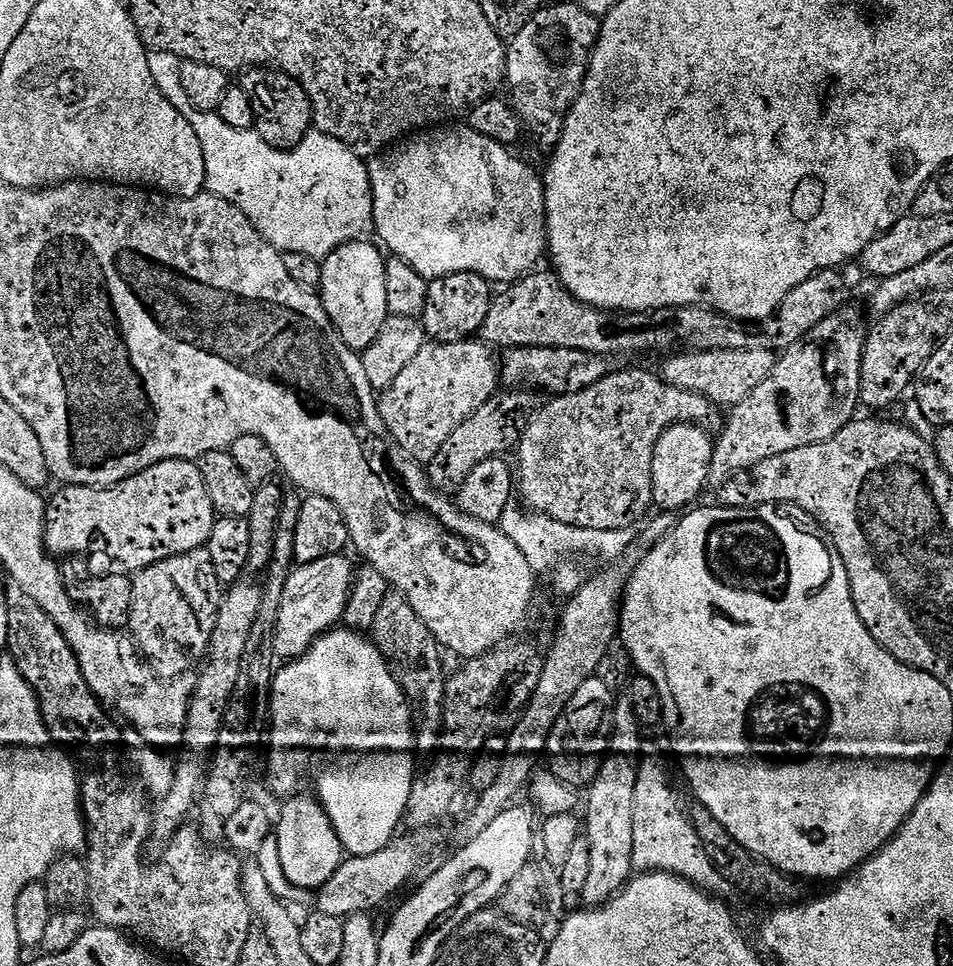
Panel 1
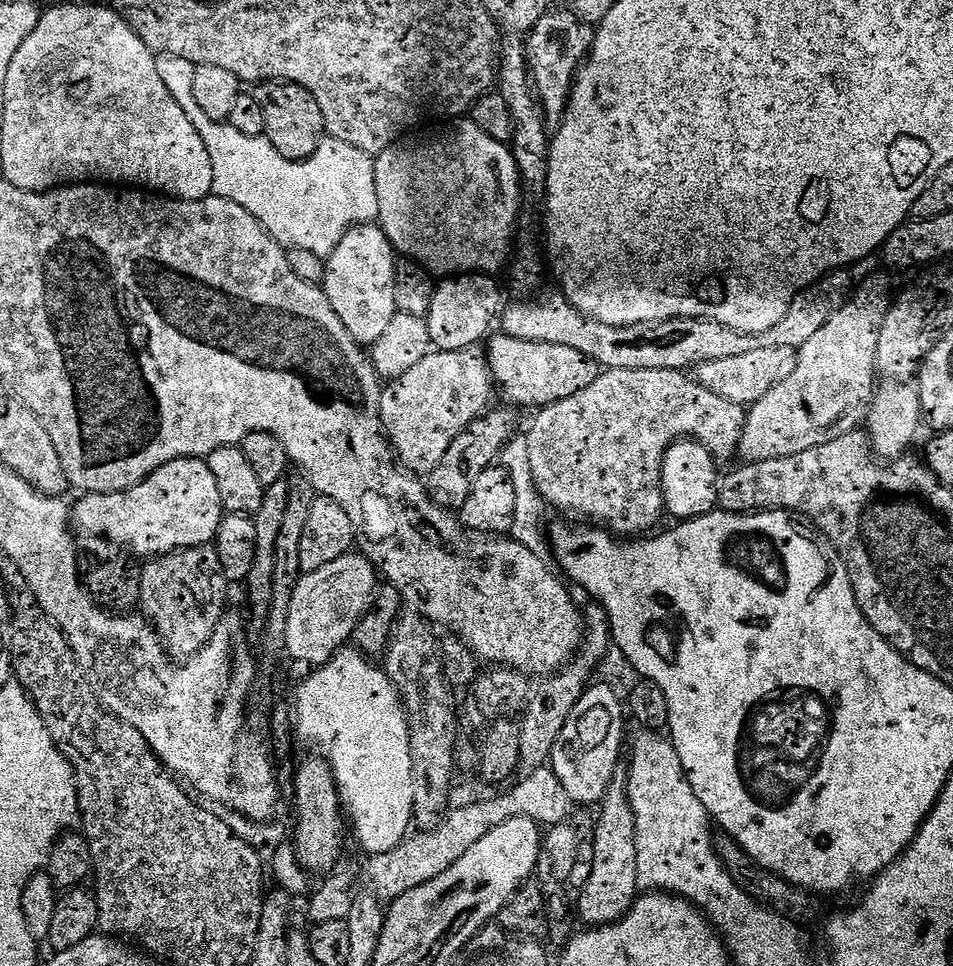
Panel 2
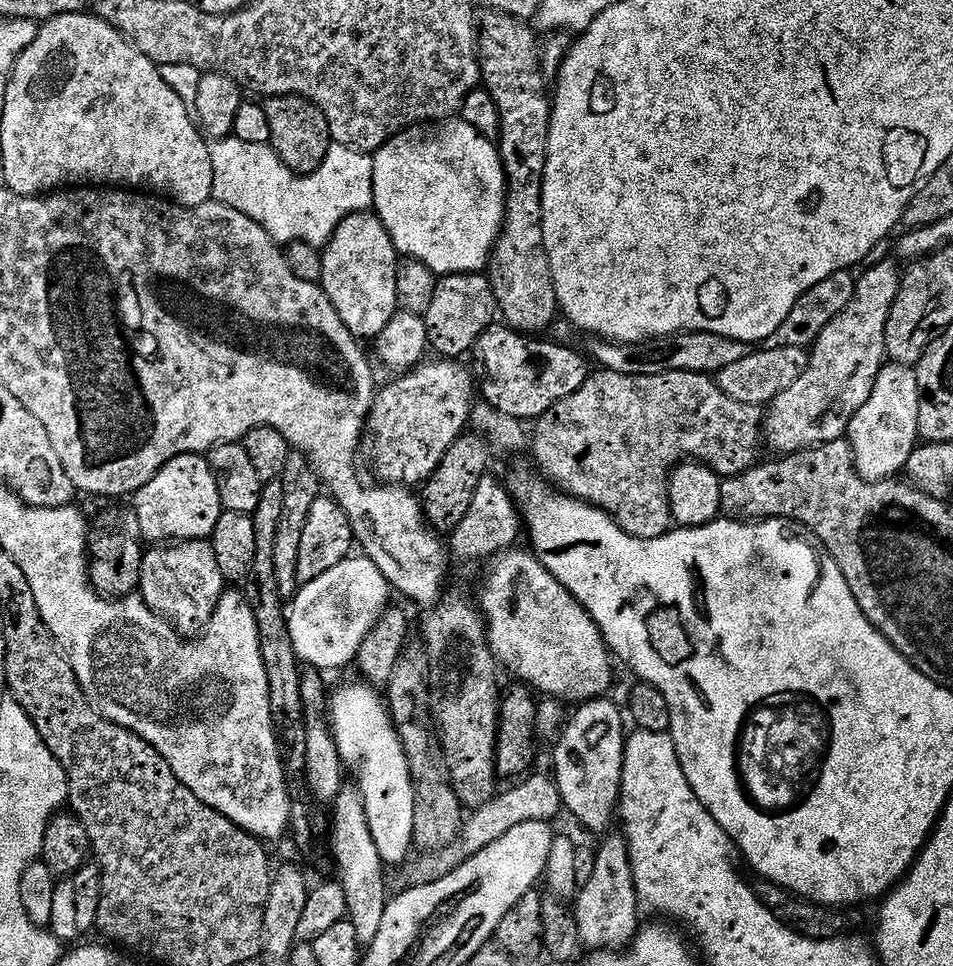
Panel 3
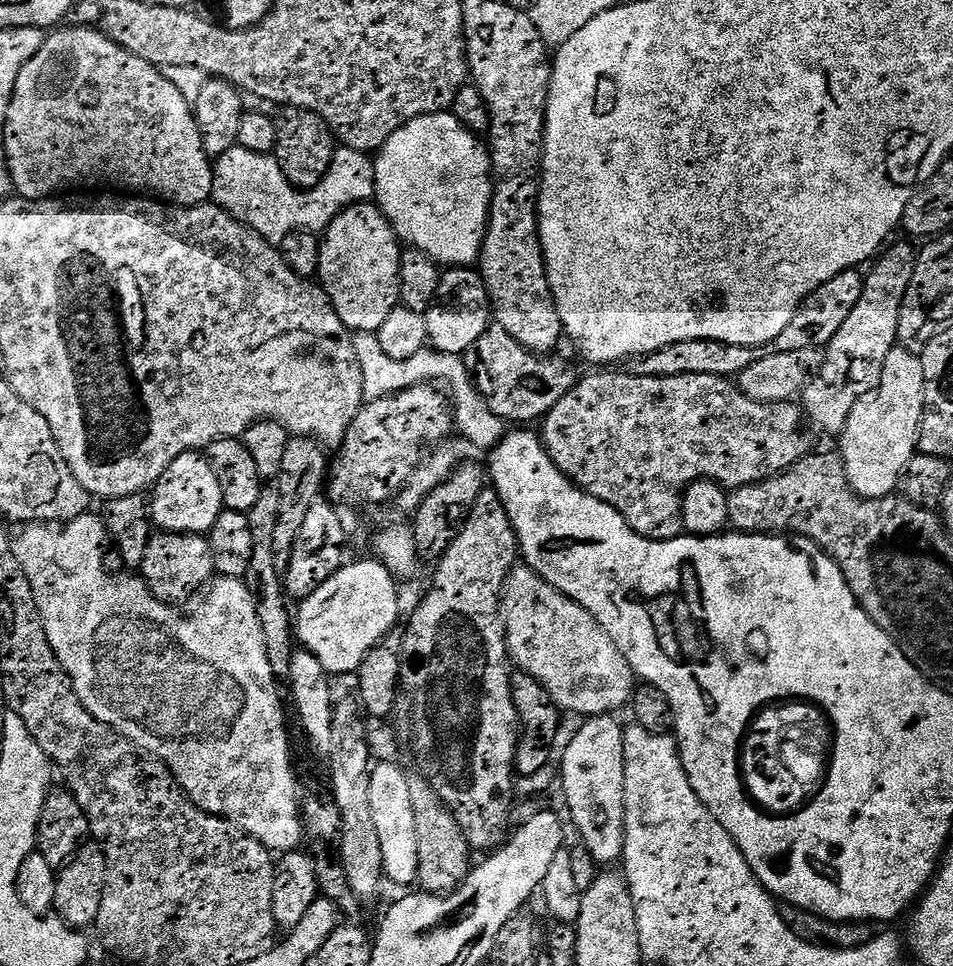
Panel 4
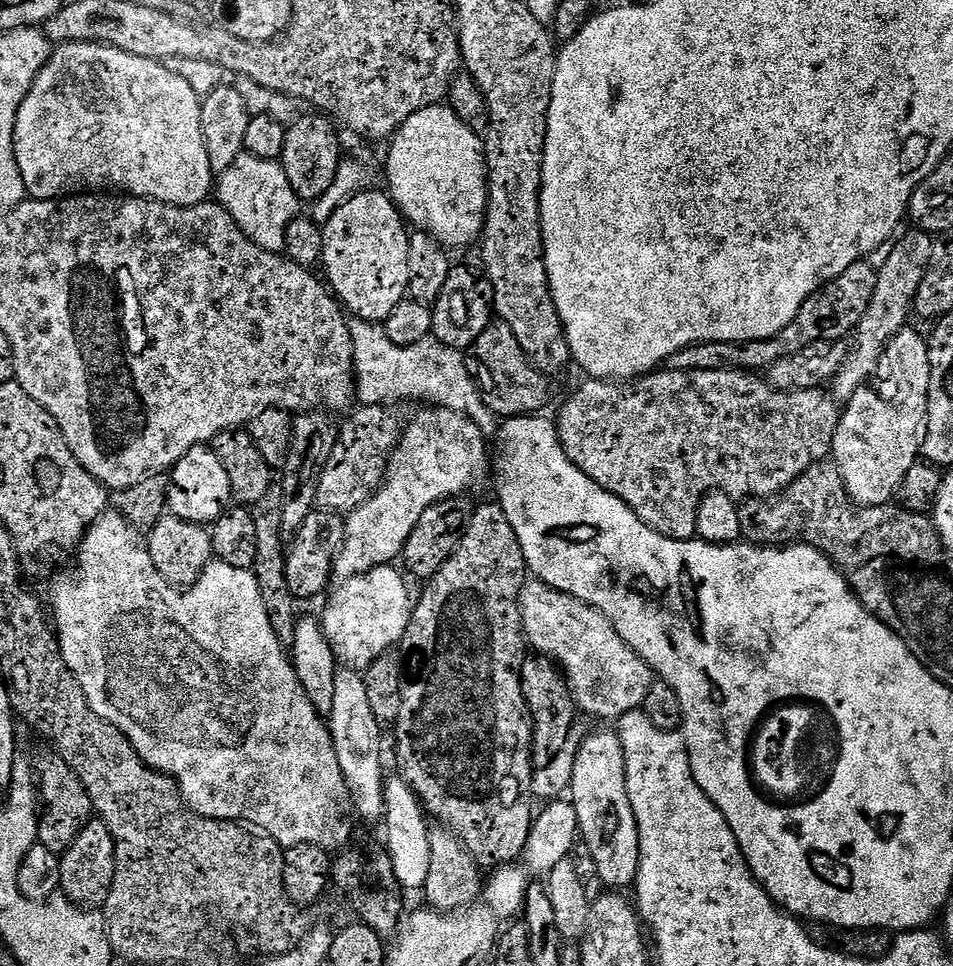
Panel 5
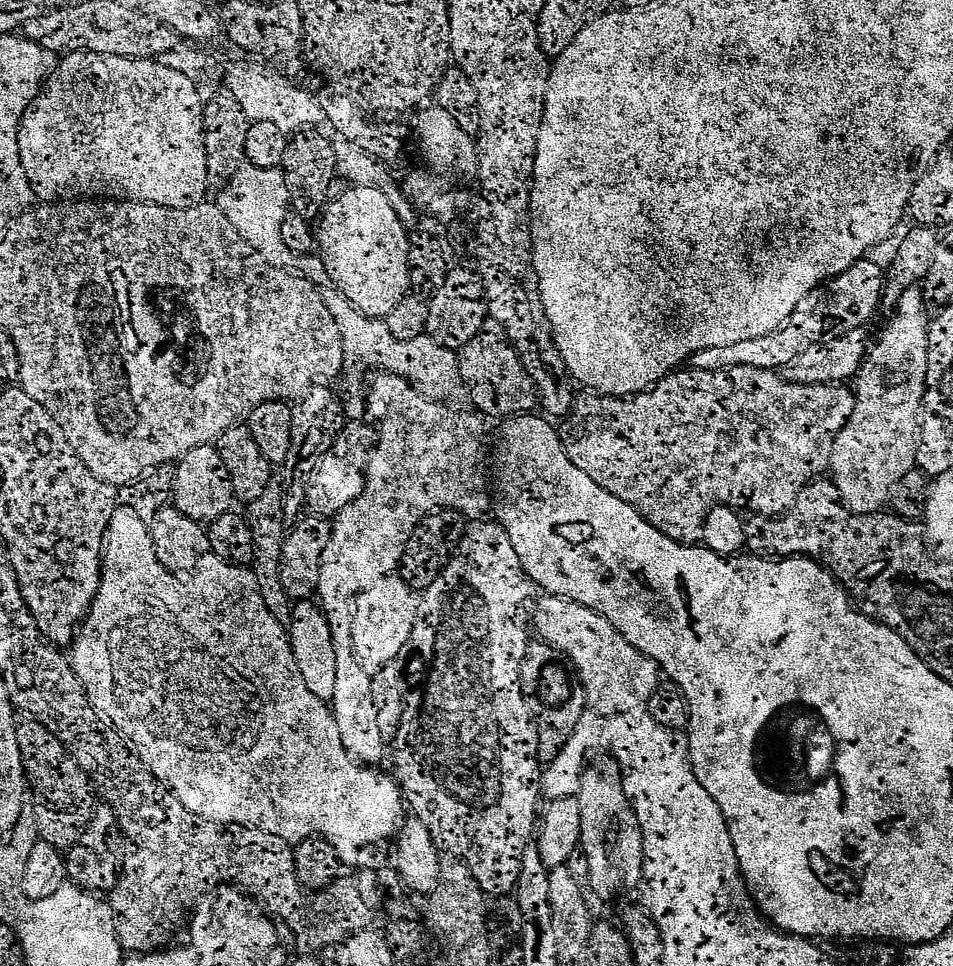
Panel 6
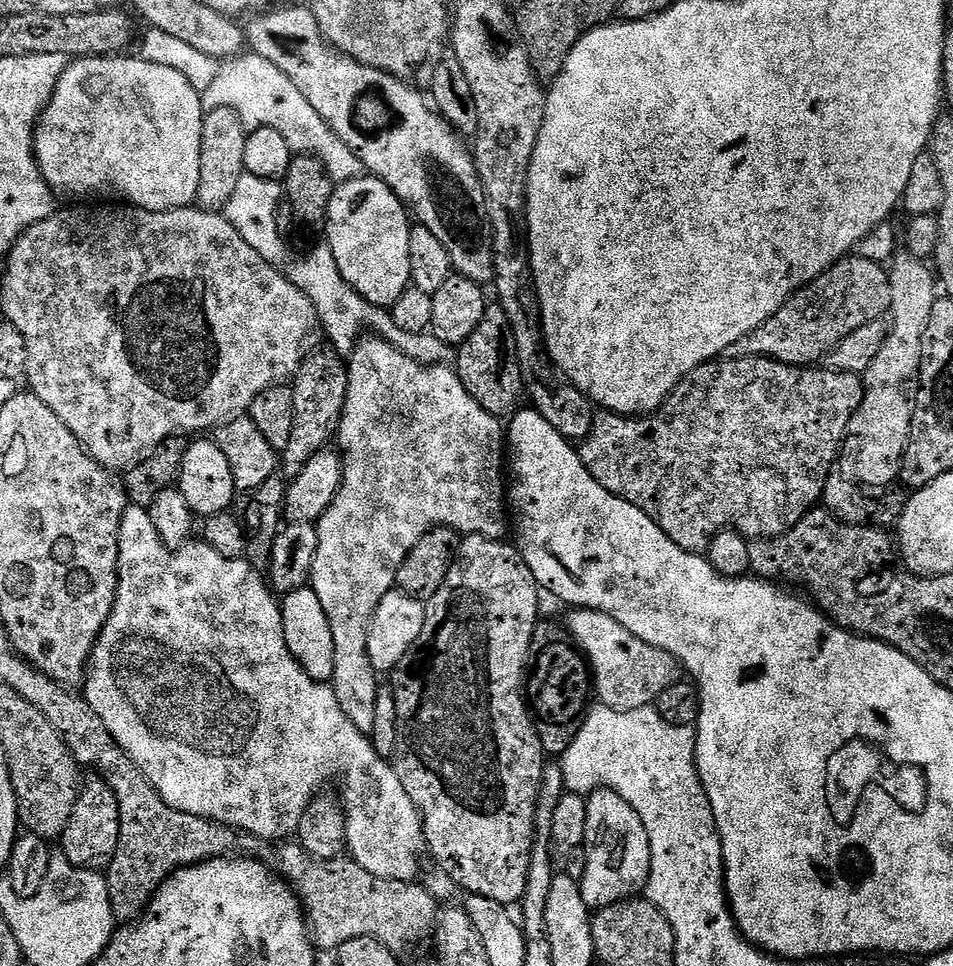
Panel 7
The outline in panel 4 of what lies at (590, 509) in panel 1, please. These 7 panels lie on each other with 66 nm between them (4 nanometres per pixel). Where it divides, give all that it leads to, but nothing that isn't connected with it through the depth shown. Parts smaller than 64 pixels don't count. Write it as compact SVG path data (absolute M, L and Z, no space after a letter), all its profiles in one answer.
M620 370L597 371L600 372L597 376L588 376L585 380L583 377L576 387L571 388L558 402L558 406L551 408L548 415L543 417L542 439L545 450L548 451L552 461L558 465L565 476L575 481L590 495L596 496L602 502L618 509L630 527L650 540L672 540L675 536L681 535L680 511L684 501L684 491L690 484L694 484L698 480L710 480L728 490L742 488L745 484L761 484L762 481L771 480L773 476L779 476L781 472L789 470L805 455L806 449L804 449L804 442L798 430L795 412L790 410L786 414L780 414L779 407L752 401L738 390L737 385L731 379L710 374L682 374L681 376L635 374L636 376L631 376L628 372L616 371Z

